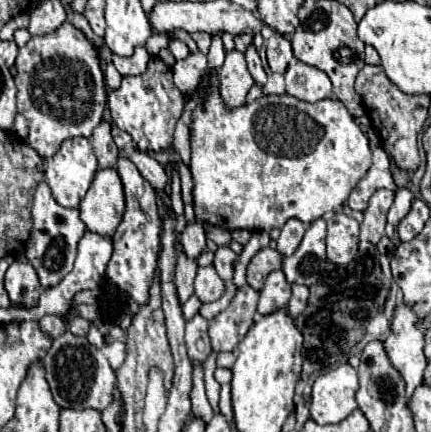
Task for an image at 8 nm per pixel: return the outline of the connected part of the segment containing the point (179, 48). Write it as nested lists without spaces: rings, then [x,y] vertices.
[[[171,40],[171,42],[169,42],[169,50],[171,50],[171,54],[173,54],[177,60],[183,60],[183,58],[189,56],[187,44],[181,42],[181,40]]]

